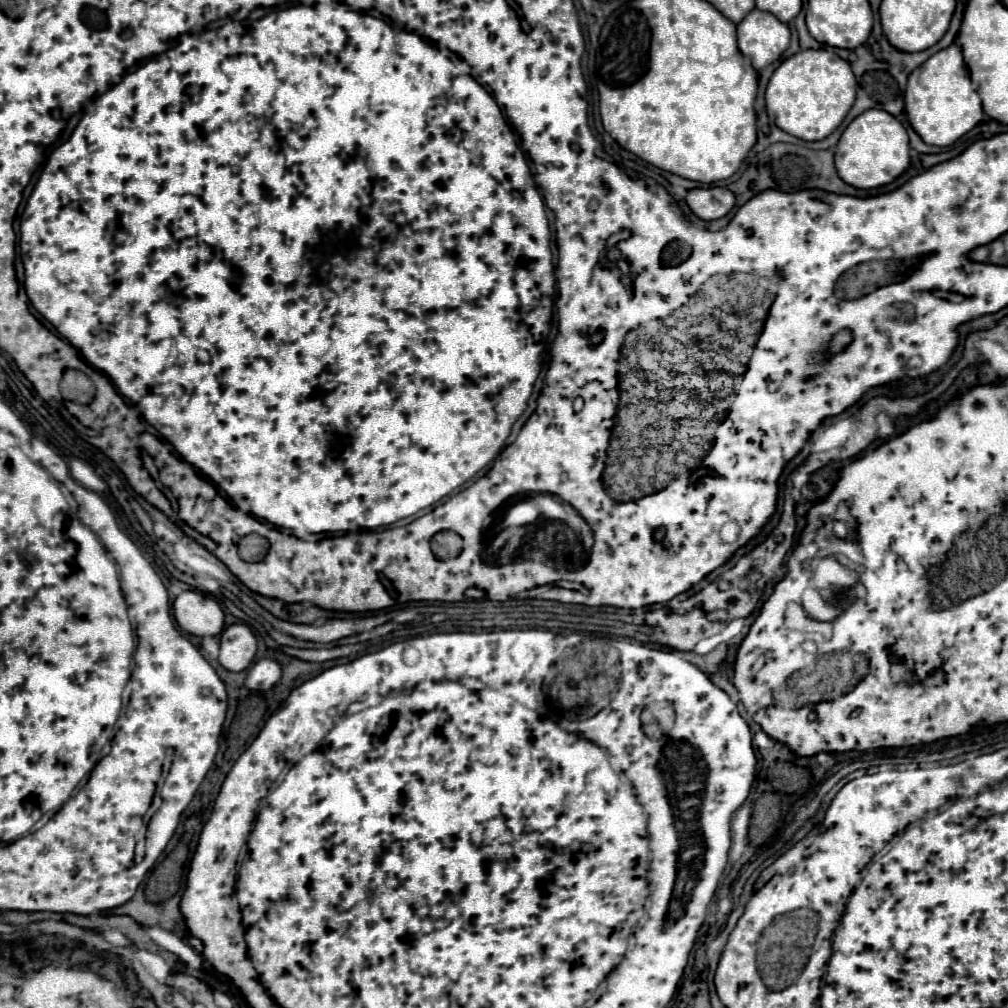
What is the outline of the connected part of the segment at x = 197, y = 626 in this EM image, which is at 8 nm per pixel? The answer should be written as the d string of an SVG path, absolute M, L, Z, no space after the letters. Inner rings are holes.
M183 591L173 601L173 615L179 627L191 635L219 635L225 625L225 615L212 596L199 591Z

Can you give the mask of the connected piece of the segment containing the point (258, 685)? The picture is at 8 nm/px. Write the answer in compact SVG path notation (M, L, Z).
M259 659L253 663L245 677L245 687L251 691L267 691L271 689L281 677L281 667L273 659Z

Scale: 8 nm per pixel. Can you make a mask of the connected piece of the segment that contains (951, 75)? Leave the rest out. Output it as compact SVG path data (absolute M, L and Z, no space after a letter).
M953 43L947 49L935 53L921 67L917 67L913 75L909 75L909 83L904 93L904 105L905 115L911 127L917 131L917 135L925 143L937 147L953 145L959 137L963 137L983 119L981 99L975 87L971 85L959 45Z

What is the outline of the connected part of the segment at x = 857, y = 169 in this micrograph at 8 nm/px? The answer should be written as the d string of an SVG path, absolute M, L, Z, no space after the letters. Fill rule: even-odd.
M881 109L861 113L849 123L837 143L835 167L839 177L855 189L875 189L895 181L909 167L909 137L905 127Z

